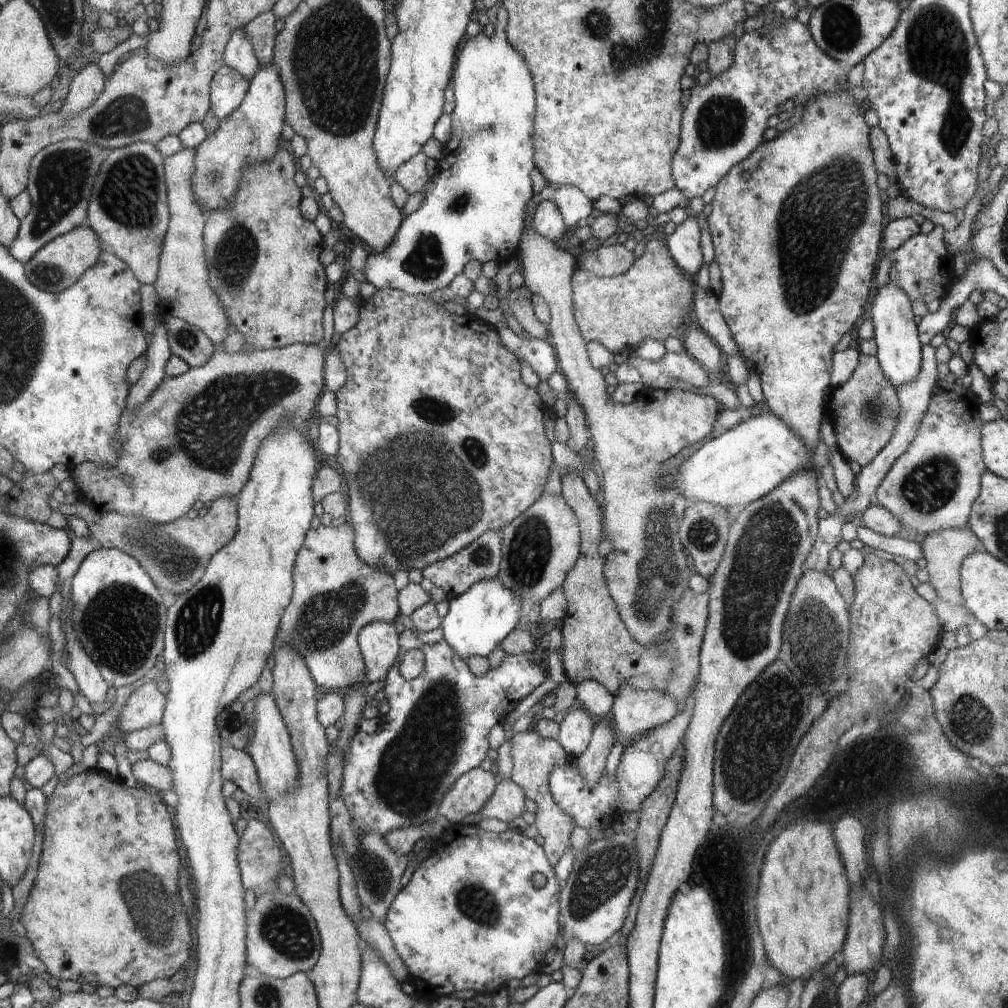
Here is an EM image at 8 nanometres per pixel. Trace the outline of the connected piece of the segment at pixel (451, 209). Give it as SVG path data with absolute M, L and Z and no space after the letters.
M498 6L496 34L493 38L488 38L484 33L468 39L460 52L457 52L455 69L451 76L450 88L455 96L455 109L452 112L452 136L441 150L441 157L437 160L438 178L434 182L430 191L426 194L425 200L420 208L408 216L403 217L401 225L396 231L391 245L380 252L369 254L364 266L364 272L360 274L361 280L366 280L378 289L392 289L405 292L409 295L425 294L429 295L434 290L441 290L449 286L456 275L463 273L464 267L470 261L478 261L484 264L488 261L496 261L503 265L509 260L518 257L519 242L525 227L525 208L531 198L534 196L532 189L532 180L530 172L535 167L533 156L535 146L533 143L533 118L535 117L535 90L530 71L526 61L520 56L520 53L509 43L505 35L505 26L508 23L508 11L502 6Z

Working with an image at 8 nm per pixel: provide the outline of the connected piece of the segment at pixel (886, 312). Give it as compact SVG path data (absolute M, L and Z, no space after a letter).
M890 281L878 289L872 300L872 320L874 327L874 340L877 344L877 353L874 358L880 363L880 368L886 378L898 390L901 384L913 381L918 376L921 363L921 348L923 344L919 339L919 332L914 323L911 300L907 294L894 281Z

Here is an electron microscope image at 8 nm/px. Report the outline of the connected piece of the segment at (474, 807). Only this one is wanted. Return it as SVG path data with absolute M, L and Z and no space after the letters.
M481 767L459 776L440 803L439 817L444 816L454 825L468 814L480 811L494 794L497 785L494 777Z

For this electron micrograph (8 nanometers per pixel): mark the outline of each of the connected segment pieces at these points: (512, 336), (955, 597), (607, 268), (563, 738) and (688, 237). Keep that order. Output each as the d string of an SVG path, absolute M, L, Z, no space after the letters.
M507 325L497 330L500 343L516 355L518 362L528 364L538 375L539 382L546 382L554 372L559 371L555 348L542 338L525 339L514 328Z
M948 527L935 533L927 534L919 539L922 546L923 557L927 562L929 583L937 594L937 601L933 604L939 623L943 631L957 632L962 626L970 626L976 620L973 614L965 606L965 600L961 595L960 569L964 559L971 554L984 552L985 548L980 538L971 530L964 527Z
M607 242L596 250L584 251L576 259L576 268L597 277L611 277L624 274L636 257L624 245Z
M579 705L565 714L559 724L557 741L564 747L569 757L578 758L587 749L594 722L594 718Z
M688 217L676 227L672 235L664 237L664 243L677 266L694 280L704 263L701 241L702 236L695 217Z

